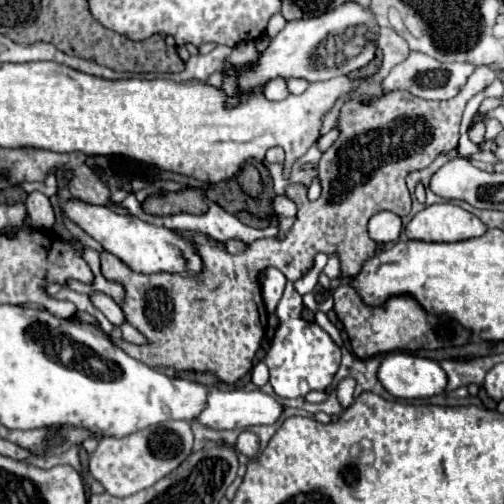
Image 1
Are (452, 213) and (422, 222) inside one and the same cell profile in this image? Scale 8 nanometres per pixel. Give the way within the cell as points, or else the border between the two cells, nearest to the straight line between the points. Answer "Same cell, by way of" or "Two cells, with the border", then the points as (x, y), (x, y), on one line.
Same cell, by way of (422, 219)

